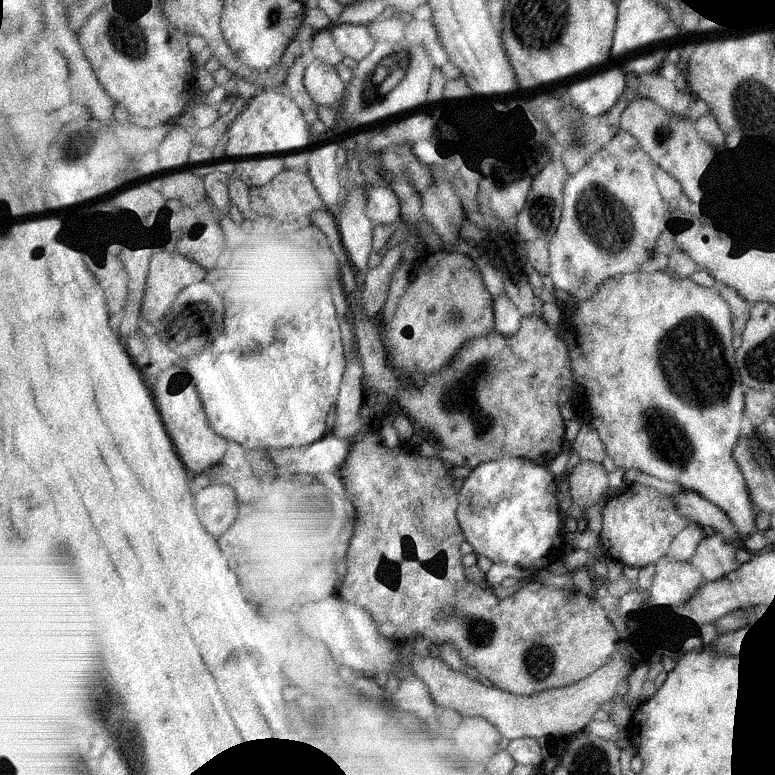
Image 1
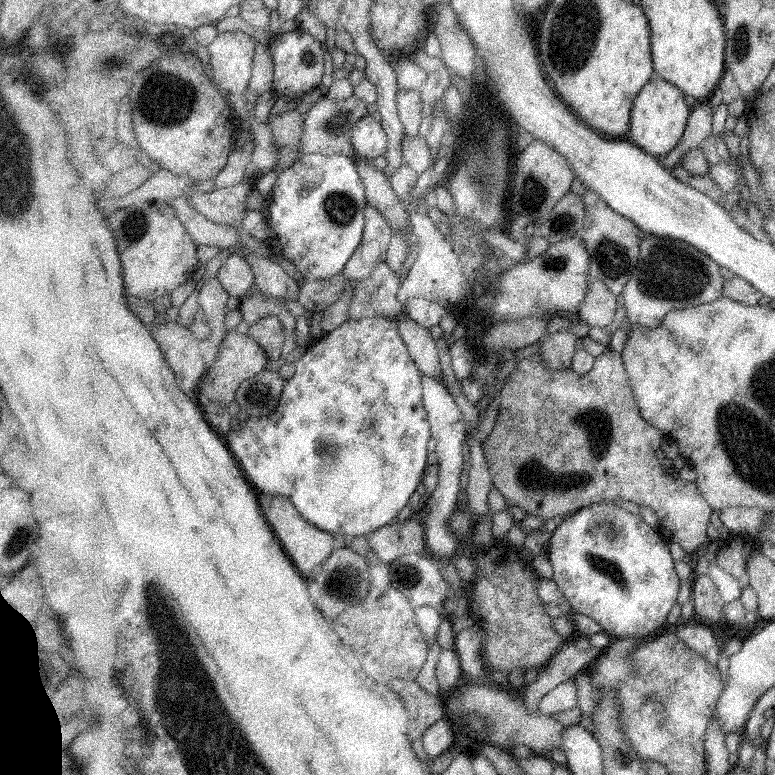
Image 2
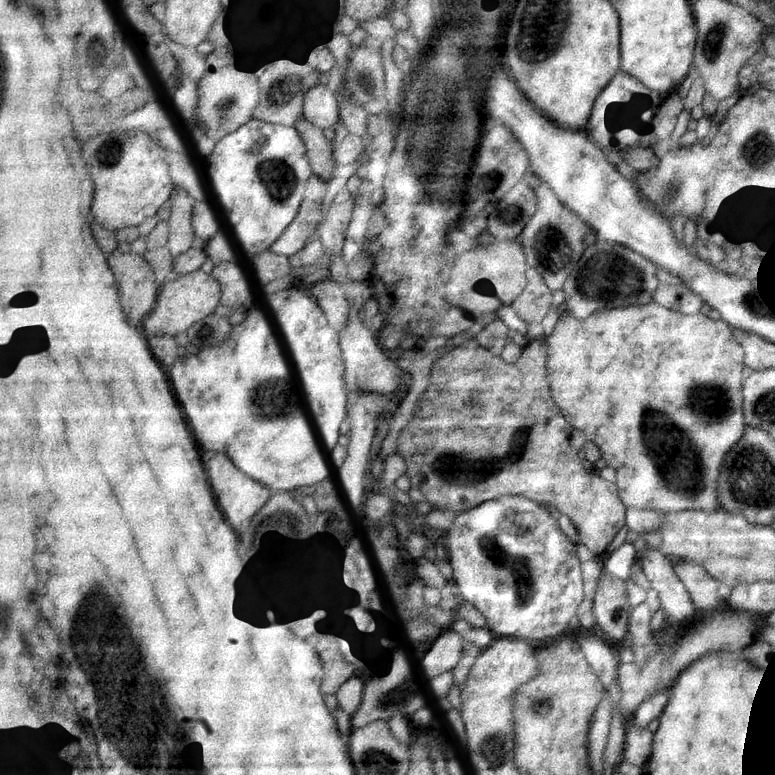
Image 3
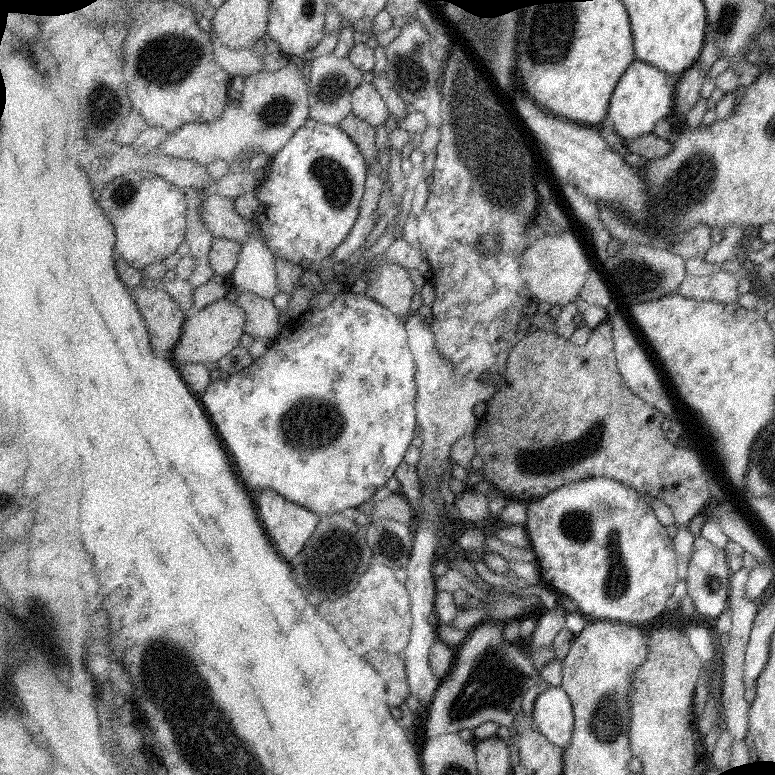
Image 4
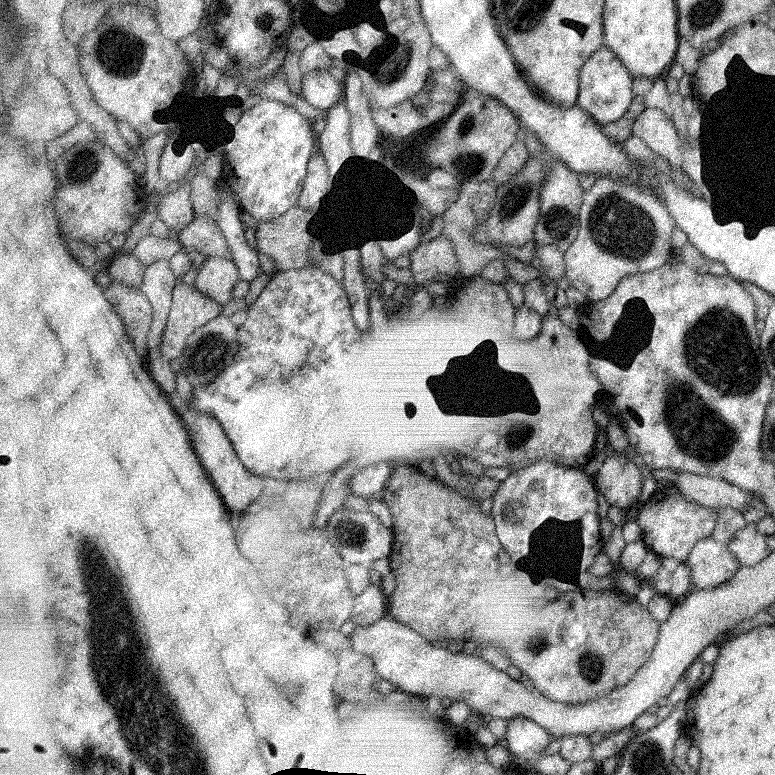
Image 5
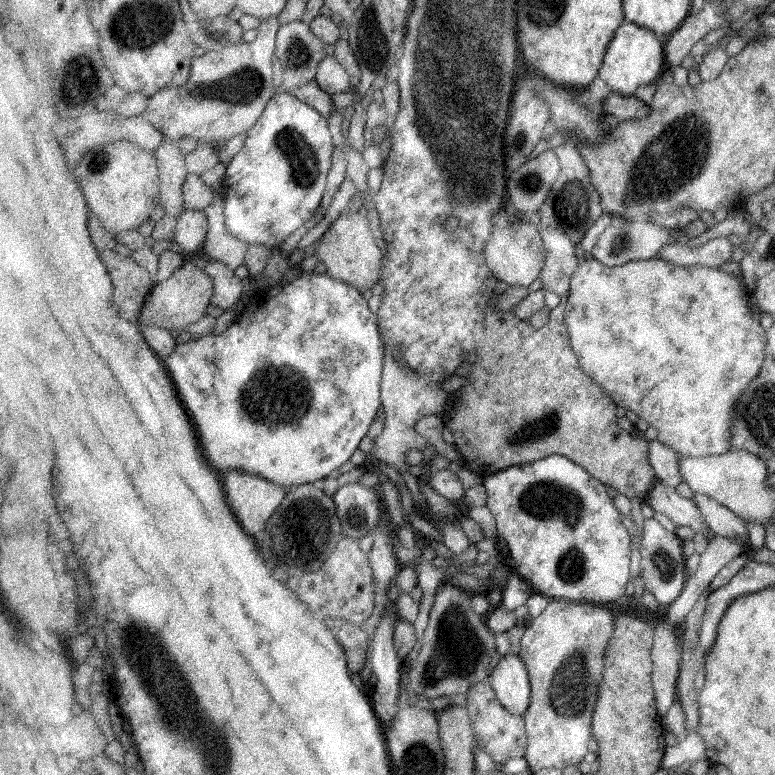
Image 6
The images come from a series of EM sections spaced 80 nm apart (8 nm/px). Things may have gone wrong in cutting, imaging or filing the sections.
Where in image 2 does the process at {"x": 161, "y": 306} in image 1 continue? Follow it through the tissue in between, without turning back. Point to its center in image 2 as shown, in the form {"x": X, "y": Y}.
{"x": 241, "y": 357}

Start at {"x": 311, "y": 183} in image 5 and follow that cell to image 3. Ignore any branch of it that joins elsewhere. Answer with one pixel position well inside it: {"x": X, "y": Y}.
{"x": 307, "y": 222}

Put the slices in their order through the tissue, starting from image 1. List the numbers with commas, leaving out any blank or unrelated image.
1, 5, 2, 3, 4, 6

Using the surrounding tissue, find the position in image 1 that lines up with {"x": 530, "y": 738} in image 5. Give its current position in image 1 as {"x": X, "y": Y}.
{"x": 479, "y": 734}

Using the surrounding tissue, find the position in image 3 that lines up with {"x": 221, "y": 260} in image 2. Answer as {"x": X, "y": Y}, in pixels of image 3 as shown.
{"x": 191, "y": 197}

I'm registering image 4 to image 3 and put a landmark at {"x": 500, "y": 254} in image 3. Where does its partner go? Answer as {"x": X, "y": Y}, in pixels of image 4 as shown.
{"x": 559, "y": 238}

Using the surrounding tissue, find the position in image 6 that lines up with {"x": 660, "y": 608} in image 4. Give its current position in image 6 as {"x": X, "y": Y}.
{"x": 614, "y": 589}

